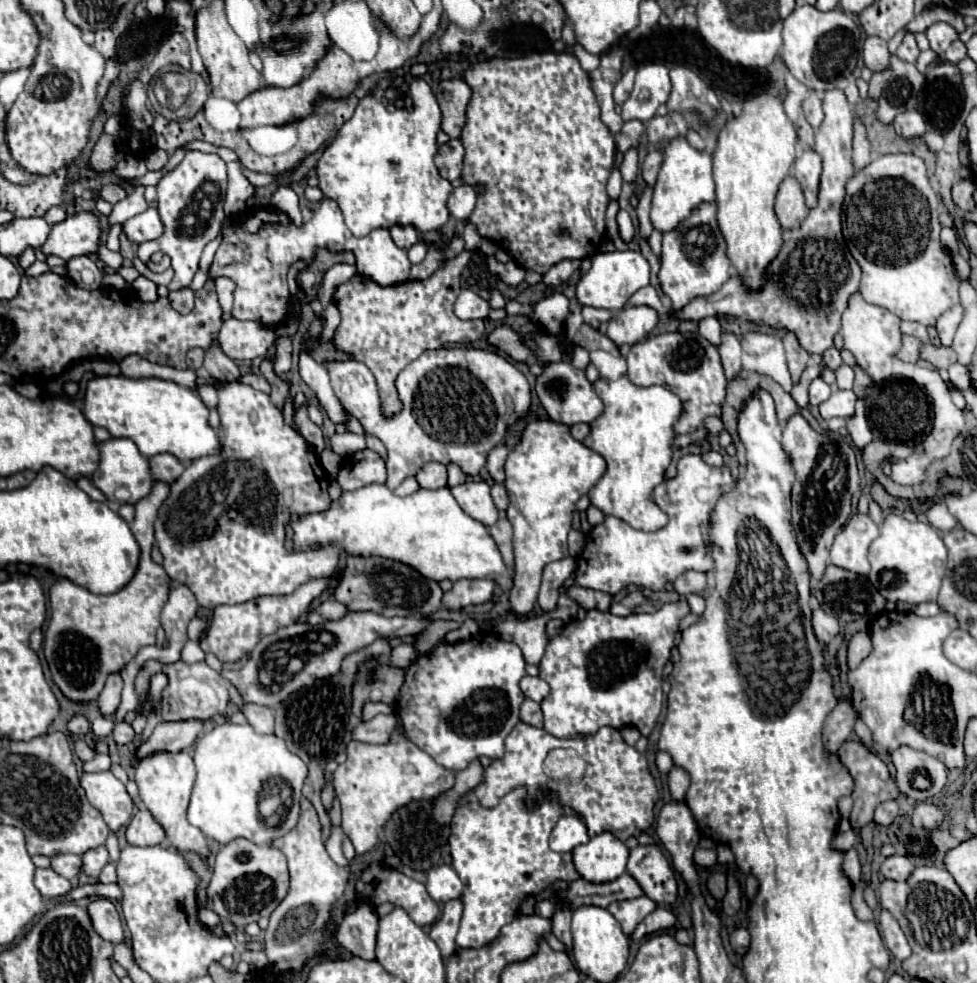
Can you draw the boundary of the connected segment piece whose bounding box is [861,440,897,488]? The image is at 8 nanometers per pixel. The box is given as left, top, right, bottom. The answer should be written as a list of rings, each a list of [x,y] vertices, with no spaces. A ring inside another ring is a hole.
[[[875,440],[871,444],[867,444],[865,448],[861,448],[861,454],[863,454],[863,462],[865,462],[865,468],[873,474],[873,478],[885,488],[885,486],[897,486],[891,478],[887,478],[881,470],[879,470],[879,464],[881,460],[885,460],[889,456],[889,444],[883,442],[883,440]]]

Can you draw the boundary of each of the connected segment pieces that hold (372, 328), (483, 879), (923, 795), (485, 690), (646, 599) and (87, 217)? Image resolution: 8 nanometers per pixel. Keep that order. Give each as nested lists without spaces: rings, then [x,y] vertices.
[[[459,254],[457,258],[445,262],[443,268],[439,268],[427,280],[407,280],[407,282],[393,284],[393,286],[379,286],[371,278],[367,278],[363,274],[355,274],[351,280],[337,286],[337,290],[333,294],[333,302],[341,312],[341,324],[335,330],[333,346],[335,346],[335,350],[349,354],[349,358],[363,362],[373,372],[375,380],[379,384],[383,414],[387,418],[391,418],[403,410],[403,404],[401,404],[397,388],[395,388],[395,378],[397,378],[397,372],[401,372],[411,360],[415,360],[423,350],[443,348],[445,344],[471,344],[477,338],[481,338],[483,320],[467,320],[465,322],[453,314],[453,302],[461,290],[461,272],[469,260],[471,260],[469,256]]]
[[[515,788],[495,808],[483,808],[479,800],[469,794],[469,802],[459,806],[455,812],[455,820],[451,822],[451,836],[449,836],[449,848],[451,848],[451,858],[453,858],[453,868],[459,874],[461,882],[465,884],[463,888],[463,918],[457,934],[457,944],[461,948],[481,948],[489,944],[499,930],[509,924],[519,910],[519,904],[527,896],[539,894],[543,888],[547,888],[555,880],[577,880],[579,874],[573,868],[571,854],[557,854],[551,852],[549,848],[549,836],[553,826],[557,824],[561,816],[561,804],[553,800],[553,794],[545,794],[545,802],[539,810],[527,810],[525,808],[525,792],[523,788]]]
[[[907,746],[897,748],[891,756],[897,768],[895,782],[901,794],[915,802],[925,802],[943,790],[947,782],[947,768],[937,758]]]
[[[481,632],[469,640],[455,644],[437,644],[429,654],[419,656],[405,674],[405,682],[395,704],[395,714],[401,722],[403,734],[427,752],[439,766],[459,772],[479,756],[491,760],[503,756],[503,740],[519,722],[519,706],[525,696],[519,680],[525,676],[525,660],[517,644],[499,640],[495,632]]]
[[[625,586],[619,594],[613,596],[609,612],[615,616],[629,616],[629,614],[641,614],[641,612],[657,612],[667,602],[677,602],[679,596],[675,592],[659,590],[651,592],[641,586]]]
[[[79,212],[51,226],[51,236],[43,244],[43,254],[55,254],[63,260],[73,256],[89,256],[99,250],[105,226],[93,212]]]

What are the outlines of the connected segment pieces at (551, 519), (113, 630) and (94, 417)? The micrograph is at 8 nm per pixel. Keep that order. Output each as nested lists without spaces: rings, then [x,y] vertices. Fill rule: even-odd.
[[[545,420],[531,422],[525,428],[521,444],[507,458],[505,472],[505,488],[509,494],[507,518],[513,524],[515,550],[515,578],[509,604],[515,614],[525,616],[537,602],[543,566],[569,556],[567,532],[571,530],[575,502],[603,476],[605,462],[599,454],[583,446],[583,442],[577,442],[569,426]]]
[[[155,482],[151,496],[145,496],[135,504],[135,520],[131,532],[139,542],[141,556],[135,576],[127,586],[109,596],[95,596],[87,588],[73,584],[63,578],[57,580],[49,590],[51,618],[45,630],[43,654],[51,670],[51,678],[63,696],[71,702],[93,702],[109,674],[121,672],[121,668],[131,662],[143,646],[155,644],[155,634],[159,628],[159,612],[169,596],[169,576],[163,566],[151,560],[151,546],[155,542],[153,524],[157,520],[157,510],[171,492],[171,484]]]
[[[99,376],[89,380],[83,404],[83,414],[93,426],[107,428],[113,438],[133,440],[147,458],[171,452],[179,460],[191,462],[219,452],[217,432],[207,424],[207,406],[193,390],[175,382],[161,378],[133,380],[127,376]]]

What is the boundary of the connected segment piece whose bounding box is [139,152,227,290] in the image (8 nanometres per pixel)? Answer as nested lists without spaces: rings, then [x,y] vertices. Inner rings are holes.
[[[187,152],[175,170],[163,176],[157,184],[157,200],[159,200],[159,214],[165,224],[165,232],[159,240],[143,242],[139,246],[139,258],[147,262],[151,254],[163,252],[171,258],[171,268],[175,270],[173,280],[169,282],[169,290],[189,288],[193,274],[199,268],[203,248],[219,234],[221,224],[225,220],[223,204],[225,204],[225,190],[227,190],[227,166],[217,154],[205,152]],[[203,184],[215,184],[215,194],[205,194],[201,188]]]

